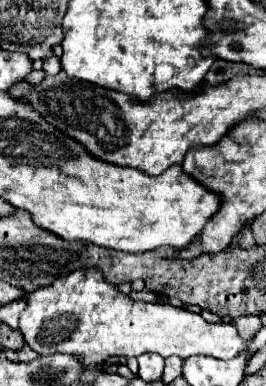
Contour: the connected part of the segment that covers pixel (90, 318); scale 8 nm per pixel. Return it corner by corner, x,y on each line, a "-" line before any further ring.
74,271
56,283
36,289
26,295
26,309
20,313
20,333
24,335
26,345
32,347
38,355
68,353
82,359
84,369
94,369
110,357
138,357
142,353
158,353
164,359
170,355
190,357
190,355
208,355
216,359
234,359
246,349
246,341
238,335
238,329
232,323
206,323
198,313
184,311
180,307
164,303
142,303
130,301
128,295
122,295
116,285
104,283
100,271

